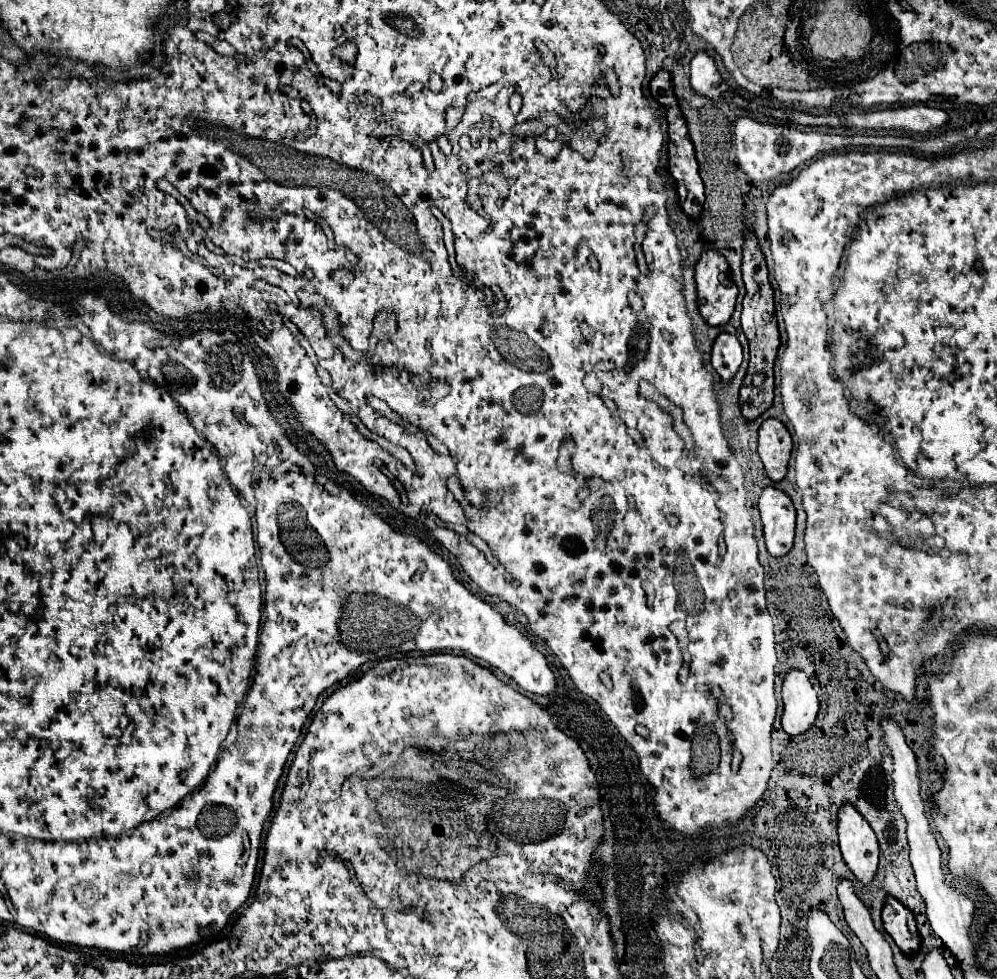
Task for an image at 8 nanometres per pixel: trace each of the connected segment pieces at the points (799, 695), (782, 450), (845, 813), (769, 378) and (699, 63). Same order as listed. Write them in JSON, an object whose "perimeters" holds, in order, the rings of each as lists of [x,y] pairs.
{"perimeters":[[[[791,670],[783,680],[783,730],[789,736],[807,732],[819,710],[817,692],[801,670]]],[[[769,418],[759,428],[759,456],[767,476],[773,482],[781,482],[787,474],[787,462],[791,454],[791,434],[785,424]]],[[[851,804],[839,810],[839,846],[855,880],[869,886],[877,872],[879,844],[871,826]]],[[[759,368],[759,372],[747,372],[743,380],[743,390],[739,392],[739,408],[741,416],[751,422],[761,416],[773,404],[773,372],[767,374]]],[[[699,52],[691,60],[691,86],[697,94],[709,100],[719,100],[727,90],[727,84],[721,80],[721,74],[717,72],[713,58],[709,58],[703,52]]]]}

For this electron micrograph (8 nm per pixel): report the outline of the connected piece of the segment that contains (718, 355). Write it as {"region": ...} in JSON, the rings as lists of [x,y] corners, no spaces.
{"region":[[[727,332],[719,334],[713,344],[711,364],[723,382],[729,382],[735,376],[735,372],[741,366],[741,358],[743,358],[743,354],[741,354],[739,340]]]}

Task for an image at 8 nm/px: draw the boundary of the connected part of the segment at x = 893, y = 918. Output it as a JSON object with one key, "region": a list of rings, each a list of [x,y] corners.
{"region":[[[887,898],[883,908],[883,926],[885,932],[895,940],[895,944],[905,952],[905,956],[913,956],[921,948],[921,936],[917,932],[915,916],[909,908],[905,908],[895,898]]]}

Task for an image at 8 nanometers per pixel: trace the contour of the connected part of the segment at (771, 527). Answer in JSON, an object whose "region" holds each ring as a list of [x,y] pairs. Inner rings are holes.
{"region":[[[767,486],[759,496],[759,512],[767,552],[771,556],[785,556],[793,548],[795,536],[795,508],[787,494]]]}

